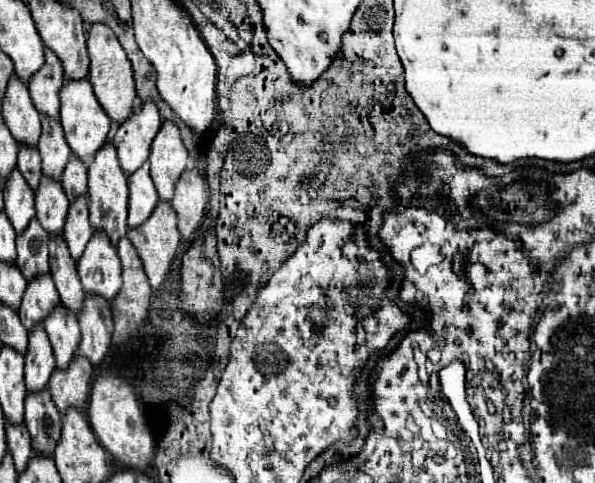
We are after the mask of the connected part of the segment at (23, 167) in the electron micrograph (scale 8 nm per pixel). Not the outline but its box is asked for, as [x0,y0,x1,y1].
[18,144,42,190]

